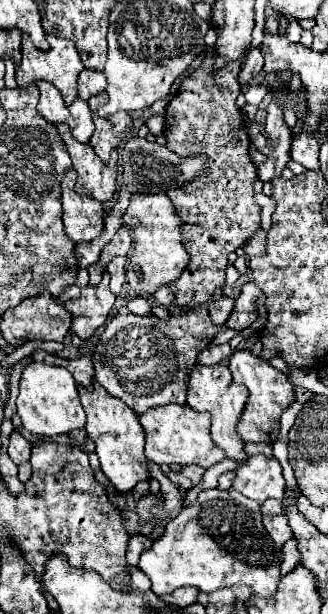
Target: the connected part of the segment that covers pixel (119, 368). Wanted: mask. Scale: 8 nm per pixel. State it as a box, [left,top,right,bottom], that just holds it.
[96,304,219,416]

